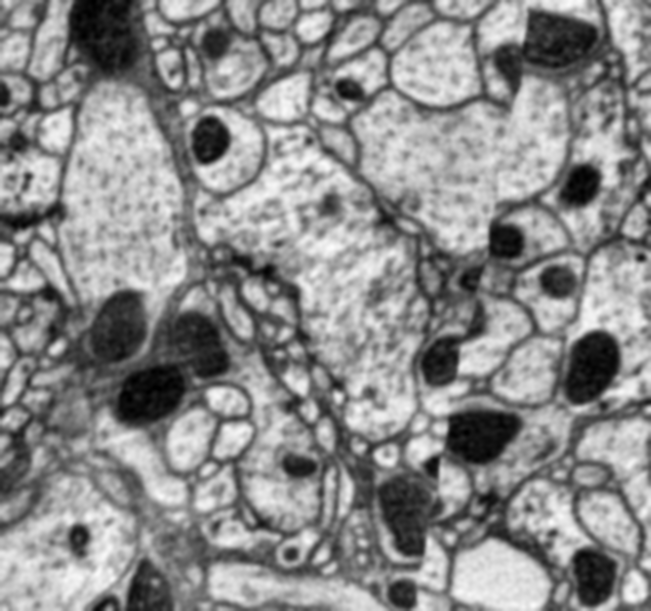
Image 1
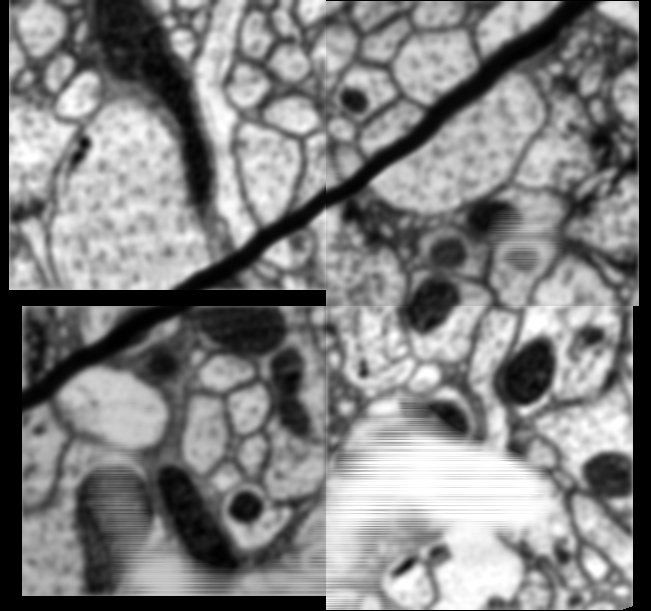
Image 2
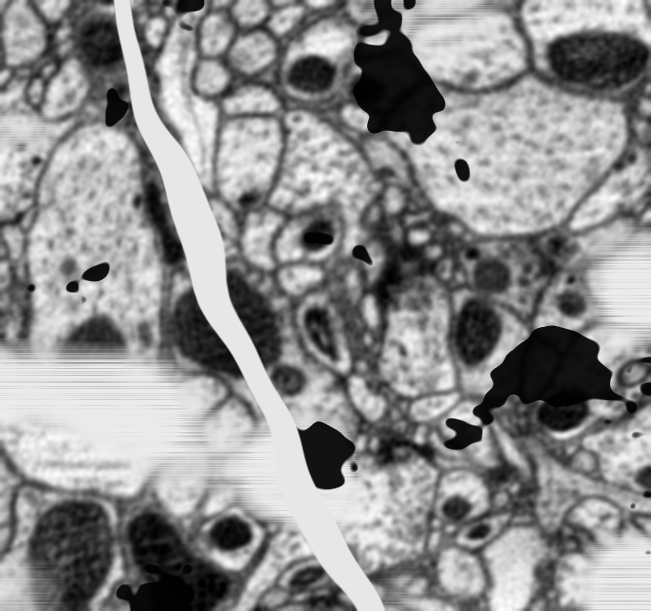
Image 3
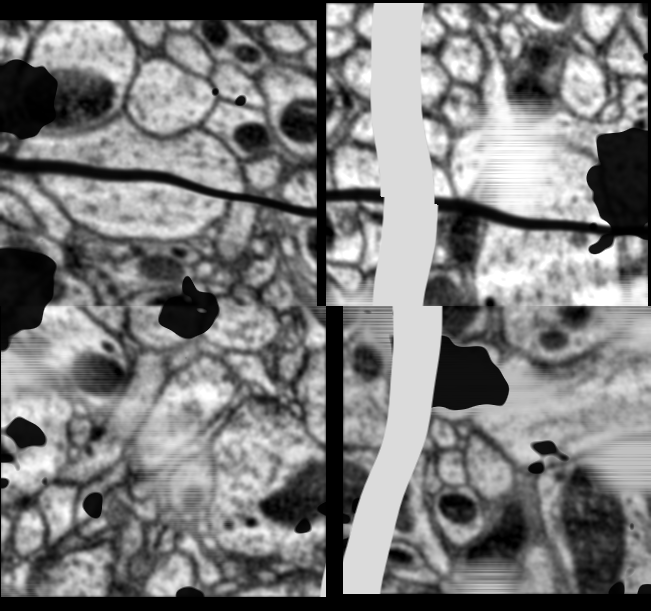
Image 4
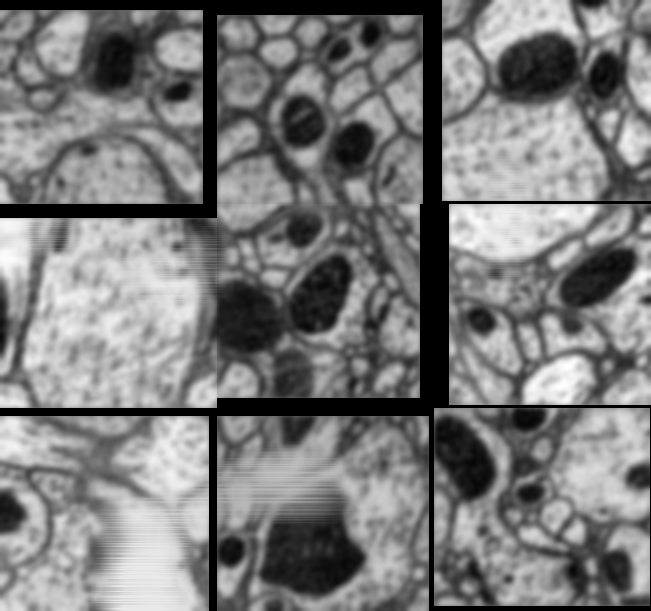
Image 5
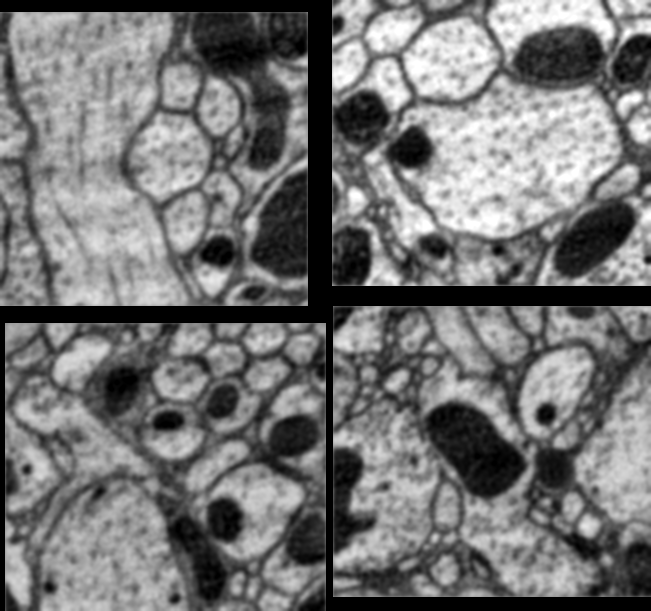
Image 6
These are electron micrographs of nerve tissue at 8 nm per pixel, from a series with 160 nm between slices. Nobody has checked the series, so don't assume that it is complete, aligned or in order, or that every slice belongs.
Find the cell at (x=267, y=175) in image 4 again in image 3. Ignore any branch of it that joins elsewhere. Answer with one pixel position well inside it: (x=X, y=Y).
(x=358, y=118)

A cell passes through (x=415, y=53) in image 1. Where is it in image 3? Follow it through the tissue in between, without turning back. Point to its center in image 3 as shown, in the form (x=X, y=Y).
(x=476, y=51)

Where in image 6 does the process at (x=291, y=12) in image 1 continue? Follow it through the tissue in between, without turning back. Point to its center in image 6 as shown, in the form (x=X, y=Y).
(x=226, y=359)

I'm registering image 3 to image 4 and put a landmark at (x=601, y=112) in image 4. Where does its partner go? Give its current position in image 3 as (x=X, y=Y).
(x=49, y=105)

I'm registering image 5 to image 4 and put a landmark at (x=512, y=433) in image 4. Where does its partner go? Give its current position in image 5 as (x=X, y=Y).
(x=172, y=468)

